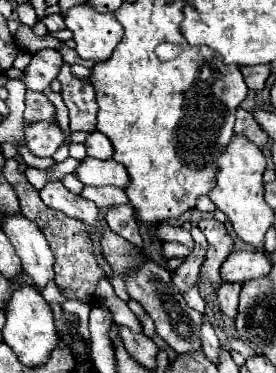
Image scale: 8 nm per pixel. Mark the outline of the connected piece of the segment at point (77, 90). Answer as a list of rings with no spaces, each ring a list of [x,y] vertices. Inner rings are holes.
[[[62,64],[58,82],[62,84],[62,98],[70,112],[70,130],[92,132],[96,128],[96,94],[94,88],[82,88],[82,80],[74,78],[70,72],[70,64]]]

